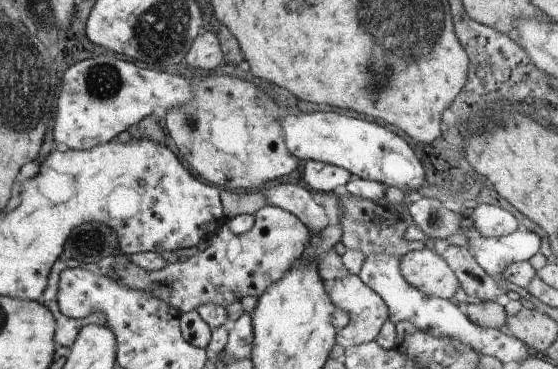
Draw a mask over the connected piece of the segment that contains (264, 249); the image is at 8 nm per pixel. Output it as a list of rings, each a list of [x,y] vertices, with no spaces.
[[[264,206],[255,213],[254,225],[248,233],[234,235],[227,224],[223,224],[208,240],[207,249],[200,250],[185,262],[167,264],[158,271],[146,271],[130,259],[131,255],[120,250],[114,255],[109,276],[126,287],[157,296],[178,311],[190,312],[208,303],[227,307],[246,295],[260,297],[264,294],[297,264],[311,237],[309,228],[292,213],[281,207]]]

